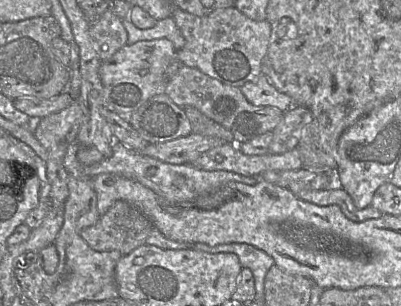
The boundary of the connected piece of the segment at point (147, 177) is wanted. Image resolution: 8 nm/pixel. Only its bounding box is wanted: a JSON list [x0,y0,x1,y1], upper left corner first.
[63,141,260,203]

